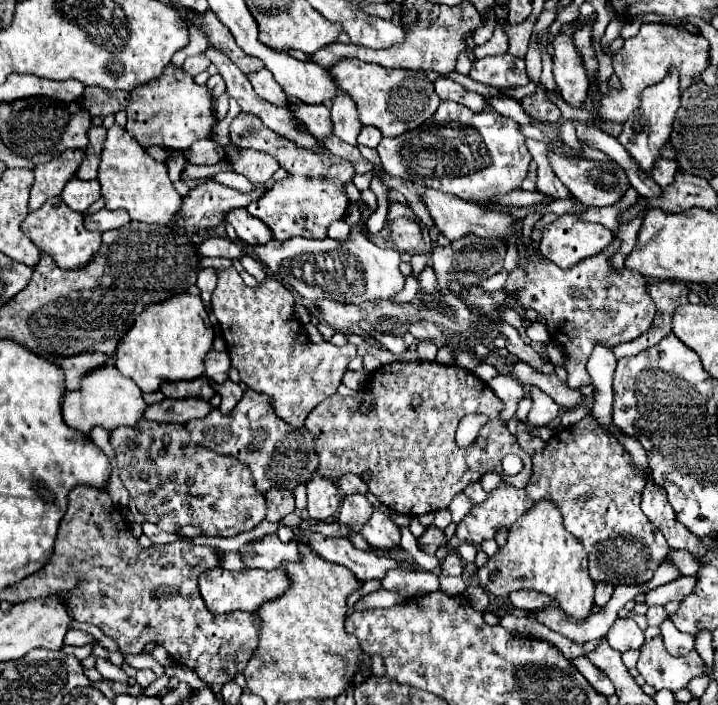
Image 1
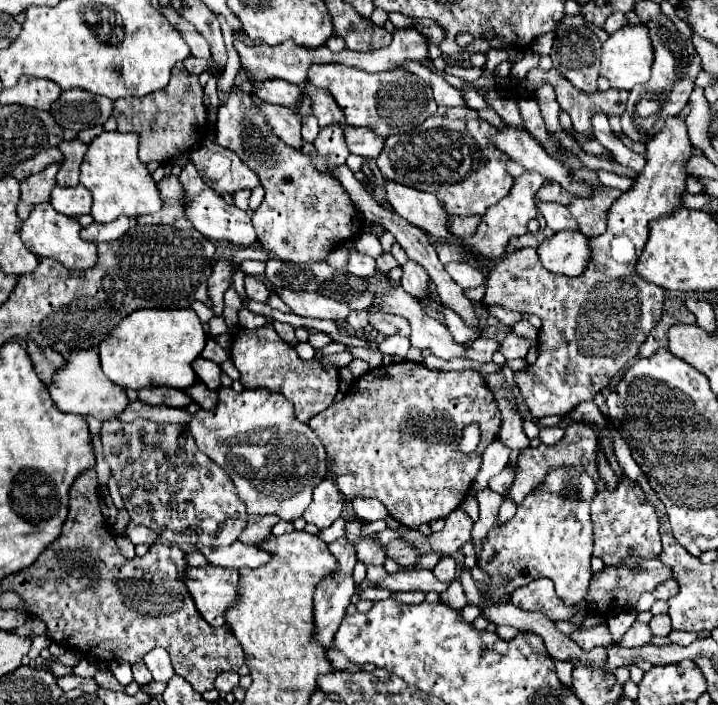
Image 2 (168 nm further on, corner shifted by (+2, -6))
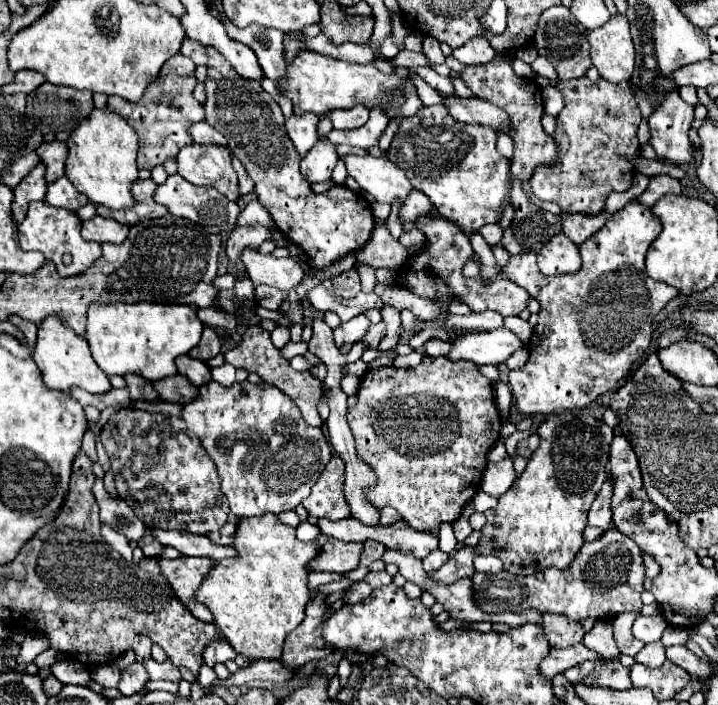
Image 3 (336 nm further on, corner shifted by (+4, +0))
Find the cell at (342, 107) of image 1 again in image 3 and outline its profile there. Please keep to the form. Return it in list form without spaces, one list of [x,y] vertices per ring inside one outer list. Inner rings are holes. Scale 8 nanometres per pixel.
[[[322,137],[322,139],[302,157],[300,171],[302,171],[302,175],[304,175],[310,183],[322,183],[322,181],[330,179],[332,169],[336,167],[336,161],[338,161],[336,145]]]

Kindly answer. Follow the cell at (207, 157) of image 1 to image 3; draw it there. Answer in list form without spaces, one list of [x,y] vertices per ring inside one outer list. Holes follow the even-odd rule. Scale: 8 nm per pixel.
[[[174,173],[166,179],[164,185],[158,185],[156,193],[154,193],[154,199],[156,203],[162,203],[168,207],[168,211],[174,215],[174,217],[184,217],[184,219],[190,219],[202,227],[206,227],[206,231],[210,233],[220,233],[220,231],[230,231],[240,215],[240,205],[222,197],[216,189],[206,189],[206,187],[198,187],[198,185],[192,185],[190,181],[186,181],[182,175]]]

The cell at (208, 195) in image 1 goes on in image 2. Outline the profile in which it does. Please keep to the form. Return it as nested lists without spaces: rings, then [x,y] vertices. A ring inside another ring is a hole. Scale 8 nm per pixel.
[[[174,175],[164,177],[156,183],[160,197],[162,197],[162,209],[152,215],[136,217],[138,223],[150,223],[150,225],[176,225],[178,229],[192,227],[188,219],[184,217],[184,195],[182,185]]]

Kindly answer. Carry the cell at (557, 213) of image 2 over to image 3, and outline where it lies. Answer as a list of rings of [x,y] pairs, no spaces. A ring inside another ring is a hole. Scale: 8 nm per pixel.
[[[560,213],[562,215],[562,233],[570,237],[576,245],[580,245],[584,239],[592,237],[598,227],[606,223],[608,217],[602,213],[598,217],[588,217],[588,215],[572,215],[572,213]]]

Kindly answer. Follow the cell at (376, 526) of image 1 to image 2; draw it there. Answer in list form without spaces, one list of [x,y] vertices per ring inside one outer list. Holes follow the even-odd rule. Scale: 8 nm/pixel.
[[[358,539],[354,543],[356,547],[356,559],[362,561],[366,567],[368,565],[382,565],[384,563],[384,547],[378,543],[372,543],[368,539]]]

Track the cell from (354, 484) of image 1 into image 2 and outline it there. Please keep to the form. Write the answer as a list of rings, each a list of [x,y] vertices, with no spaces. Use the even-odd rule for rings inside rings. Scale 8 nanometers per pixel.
[[[356,499],[352,501],[352,505],[354,505],[356,517],[362,521],[378,521],[378,519],[386,519],[388,515],[384,505],[376,499]]]

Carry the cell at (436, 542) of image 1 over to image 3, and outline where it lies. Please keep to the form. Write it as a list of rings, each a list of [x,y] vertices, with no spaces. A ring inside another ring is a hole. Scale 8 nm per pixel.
[[[366,541],[364,543],[364,551],[360,555],[360,565],[372,565],[374,561],[382,559],[386,547],[382,543],[376,543],[376,541]]]

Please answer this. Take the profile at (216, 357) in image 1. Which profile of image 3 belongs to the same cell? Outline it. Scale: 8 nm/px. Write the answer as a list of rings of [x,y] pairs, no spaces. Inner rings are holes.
[[[180,355],[176,359],[176,367],[180,375],[186,375],[196,387],[202,387],[206,383],[210,383],[210,367],[200,361],[200,359],[192,359],[190,355]]]

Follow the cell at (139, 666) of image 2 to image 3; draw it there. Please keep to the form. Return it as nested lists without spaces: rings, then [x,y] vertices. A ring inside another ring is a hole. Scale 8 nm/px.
[[[138,635],[132,643],[132,649],[134,649],[134,655],[136,655],[136,661],[138,663],[144,663],[146,659],[150,659],[150,639],[146,639],[146,635]]]

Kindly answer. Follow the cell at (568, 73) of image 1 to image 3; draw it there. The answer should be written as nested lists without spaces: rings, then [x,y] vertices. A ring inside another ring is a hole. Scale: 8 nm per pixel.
[[[588,77],[558,81],[556,89],[564,95],[566,107],[558,115],[554,139],[560,147],[558,163],[536,167],[530,187],[542,201],[558,203],[566,213],[598,215],[604,209],[604,199],[610,191],[628,191],[632,187],[634,165],[626,157],[636,155],[640,143],[636,129],[640,111],[632,99],[630,83],[610,83],[600,79],[592,83]]]

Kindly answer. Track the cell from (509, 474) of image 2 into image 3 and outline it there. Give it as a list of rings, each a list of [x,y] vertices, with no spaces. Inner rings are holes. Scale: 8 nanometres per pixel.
[[[480,490],[476,493],[472,502],[476,512],[484,513],[486,510],[494,508],[498,503],[498,499],[492,496],[487,496],[485,492]]]

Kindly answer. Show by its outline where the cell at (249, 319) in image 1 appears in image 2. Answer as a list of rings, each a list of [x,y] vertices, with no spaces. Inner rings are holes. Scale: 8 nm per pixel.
[[[266,323],[260,329],[248,331],[248,329],[238,329],[238,333],[232,337],[232,351],[230,351],[234,367],[240,371],[242,387],[246,389],[256,389],[256,387],[266,387],[270,391],[282,393],[288,401],[294,403],[294,411],[298,421],[308,423],[314,415],[324,411],[326,407],[332,405],[334,395],[338,393],[338,371],[330,369],[326,371],[318,359],[312,361],[302,361],[294,347],[284,343],[274,327]]]

